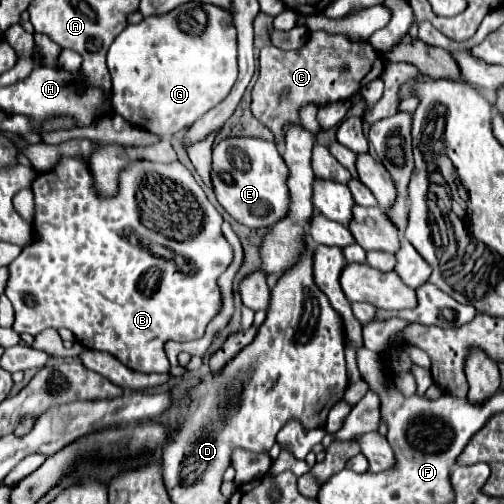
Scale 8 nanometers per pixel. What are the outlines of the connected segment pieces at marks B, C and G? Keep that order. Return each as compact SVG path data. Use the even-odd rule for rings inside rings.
M60 158L60 162L52 170L36 174L36 178L32 182L32 192L34 192L34 222L32 222L34 238L22 250L22 254L8 266L10 278L8 278L8 286L6 286L6 296L12 302L14 314L16 314L16 320L14 320L12 328L16 332L28 332L32 336L36 336L38 332L42 332L46 328L56 328L56 330L58 328L68 328L84 348L110 352L122 364L126 364L128 368L132 368L136 372L168 372L168 358L164 356L164 342L166 340L186 342L186 340L196 340L196 338L204 336L206 324L212 320L212 316L220 308L220 292L218 292L218 284L216 284L218 274L224 272L228 268L230 260L232 260L232 248L224 240L224 236L220 232L222 216L208 202L204 190L194 180L194 176L188 172L188 168L182 166L180 162L170 162L170 164L144 162L144 160L130 162L118 176L116 196L104 196L102 198L100 194L94 194L94 192L98 192L96 186L94 186L94 176L92 176L90 166L84 160ZM26 294L32 294L32 296L38 298L36 308L28 308L22 302L22 298Z
M312 32L306 46L294 52L282 52L276 46L266 46L260 52L260 76L252 88L252 114L266 124L274 134L274 144L284 144L284 126L292 122L302 126L298 112L306 104L326 106L352 98L368 82L384 70L384 58L368 42L350 42L340 34Z
M188 2L172 12L146 16L140 24L128 24L112 42L108 52L112 76L112 108L132 126L160 138L192 126L208 110L220 104L238 78L238 40L230 12L212 4Z

